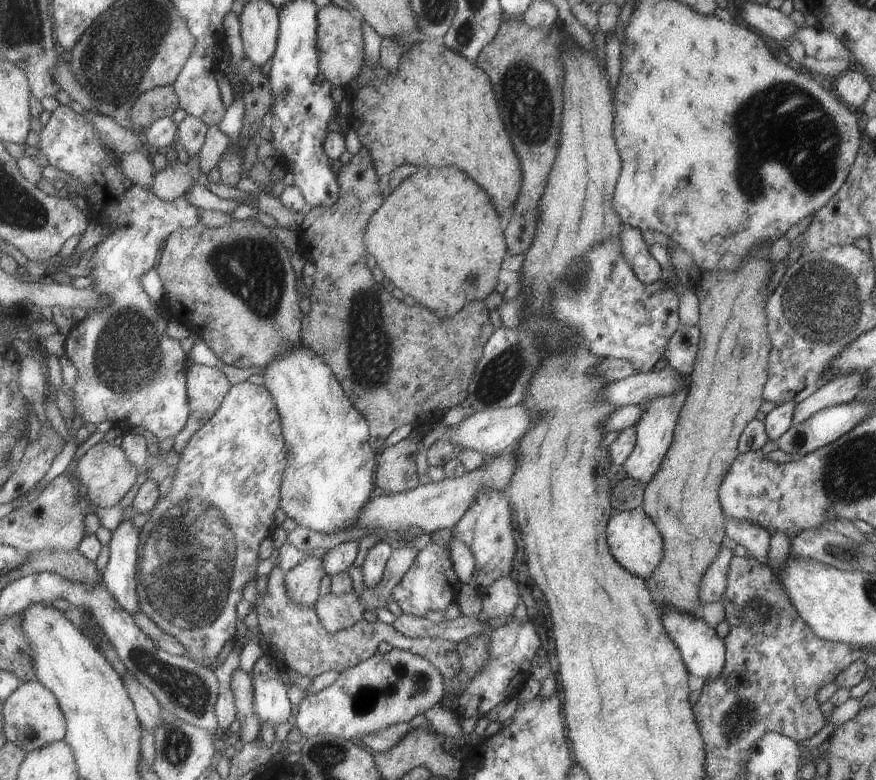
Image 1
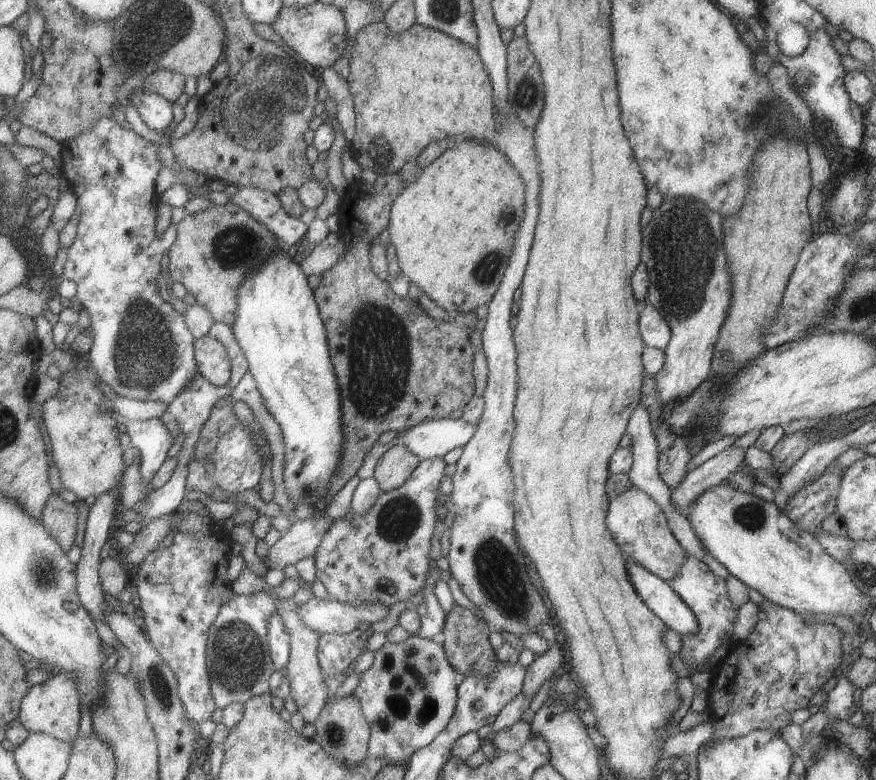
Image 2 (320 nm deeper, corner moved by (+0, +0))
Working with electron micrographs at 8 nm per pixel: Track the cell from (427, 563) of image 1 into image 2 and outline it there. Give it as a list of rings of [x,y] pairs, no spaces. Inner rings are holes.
[[[433,565],[428,572],[426,583],[421,590],[424,596],[423,603],[417,606],[416,610],[421,616],[419,628],[414,632],[422,639],[430,639],[441,634],[444,627],[446,614],[443,612],[439,601],[432,593],[432,584],[439,579],[439,570]]]

